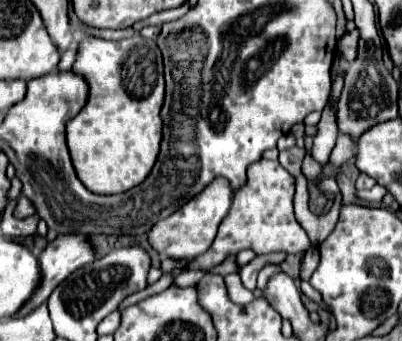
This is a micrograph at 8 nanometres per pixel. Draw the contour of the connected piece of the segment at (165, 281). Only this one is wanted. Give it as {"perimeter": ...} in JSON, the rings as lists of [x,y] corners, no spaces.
{"perimeter":[[[164,273],[164,275],[162,275],[154,285],[150,285],[148,289],[144,289],[144,291],[140,291],[140,293],[136,293],[136,295],[130,295],[130,299],[124,299],[124,303],[120,303],[120,311],[126,309],[128,305],[134,305],[134,303],[138,303],[138,301],[142,301],[142,299],[154,295],[154,293],[160,293],[160,291],[168,289],[168,287],[172,285],[172,281],[174,281],[174,275]]]}

